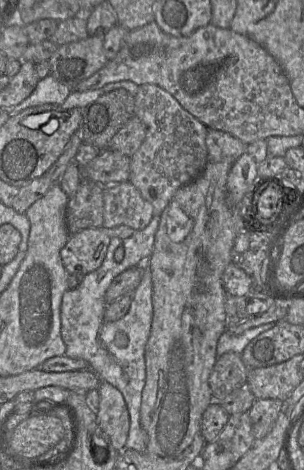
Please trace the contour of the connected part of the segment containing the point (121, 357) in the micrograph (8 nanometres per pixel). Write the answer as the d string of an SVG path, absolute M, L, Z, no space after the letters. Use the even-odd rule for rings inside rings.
M154 216L147 227L135 230L129 238L111 237L100 267L84 275L77 288L66 290L61 303L61 336L66 345L65 355L73 359L85 360L101 381L110 383L122 393L130 416L125 448L137 452L145 451L148 443L148 435L140 421L140 409L146 381L145 346L151 333L153 319L153 284L149 258L153 252L159 223L160 217ZM118 247L124 248L124 258L121 262L116 262L114 259L114 252ZM136 266L143 266L143 276L132 294L128 312L117 321L106 322L104 320L107 307L105 293L108 287L120 273Z

